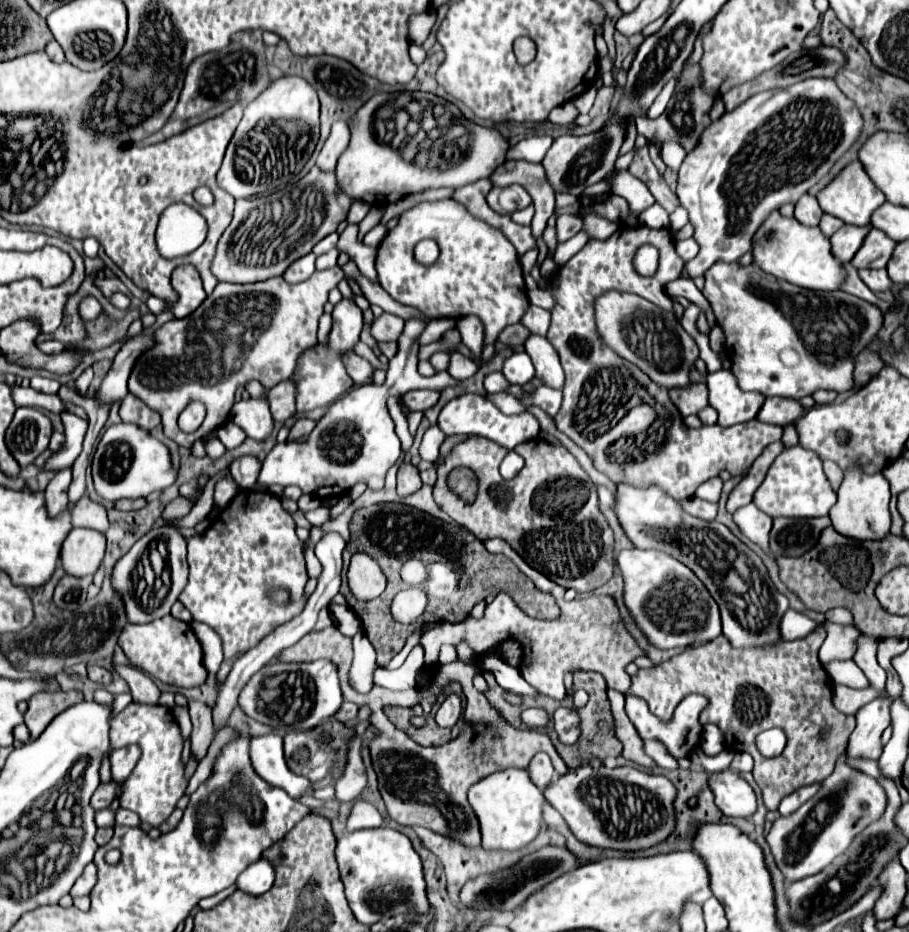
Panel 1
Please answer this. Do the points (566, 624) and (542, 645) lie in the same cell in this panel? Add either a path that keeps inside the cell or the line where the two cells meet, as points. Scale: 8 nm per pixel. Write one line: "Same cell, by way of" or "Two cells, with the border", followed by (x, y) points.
Same cell, by way of (541, 641)

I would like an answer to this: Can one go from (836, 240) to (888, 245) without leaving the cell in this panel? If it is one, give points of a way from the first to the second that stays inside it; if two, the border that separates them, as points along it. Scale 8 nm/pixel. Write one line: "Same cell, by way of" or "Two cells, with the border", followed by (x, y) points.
Two cells, with the border (850, 263), (854, 254), (858, 252), (862, 242), (866, 239), (871, 227)

